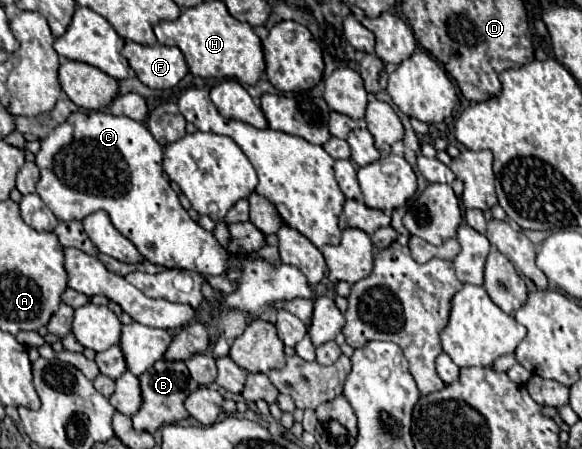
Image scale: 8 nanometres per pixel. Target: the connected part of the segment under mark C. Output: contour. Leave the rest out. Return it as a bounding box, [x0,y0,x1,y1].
[35,110,227,276]

